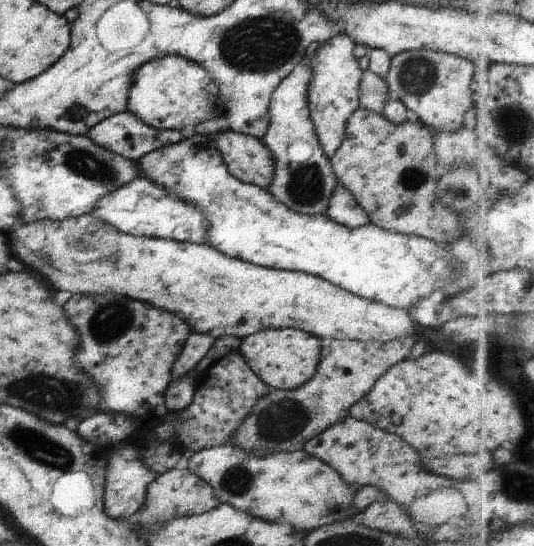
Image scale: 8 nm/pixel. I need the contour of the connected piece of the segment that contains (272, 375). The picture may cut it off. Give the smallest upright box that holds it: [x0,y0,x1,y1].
[240,328,322,391]

